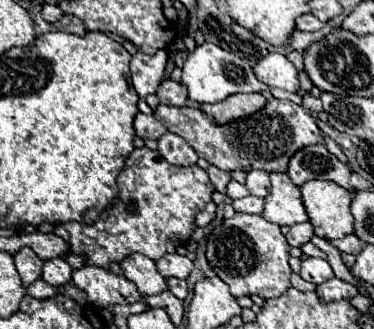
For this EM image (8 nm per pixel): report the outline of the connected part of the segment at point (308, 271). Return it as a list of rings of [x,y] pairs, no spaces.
[[[307,257],[303,261],[303,267],[301,267],[301,277],[319,285],[327,279],[333,277],[333,269],[331,265],[325,261],[325,259],[319,259],[319,257]]]

